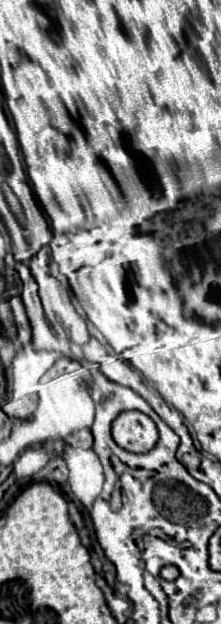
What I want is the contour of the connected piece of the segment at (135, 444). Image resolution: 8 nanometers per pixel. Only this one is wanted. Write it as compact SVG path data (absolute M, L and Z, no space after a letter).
M130 410L112 422L112 438L128 452L150 452L158 442L158 430L150 416Z

